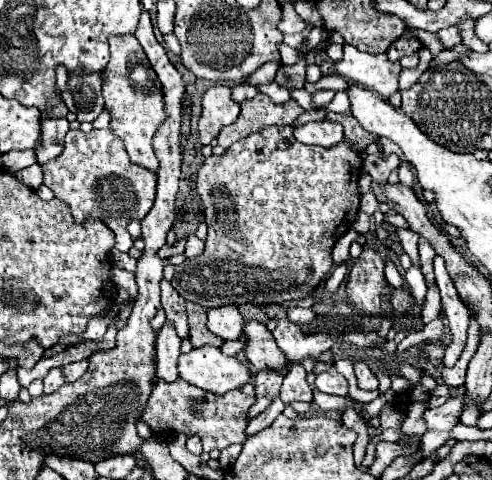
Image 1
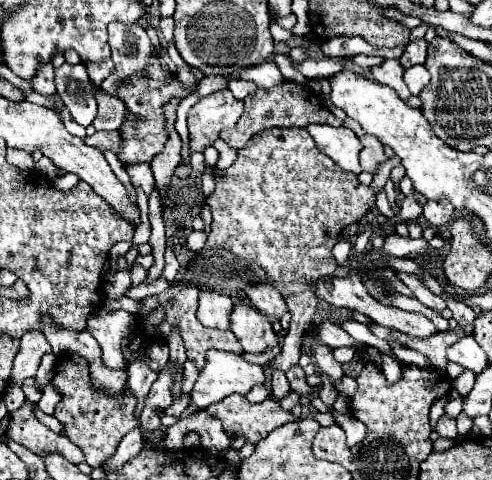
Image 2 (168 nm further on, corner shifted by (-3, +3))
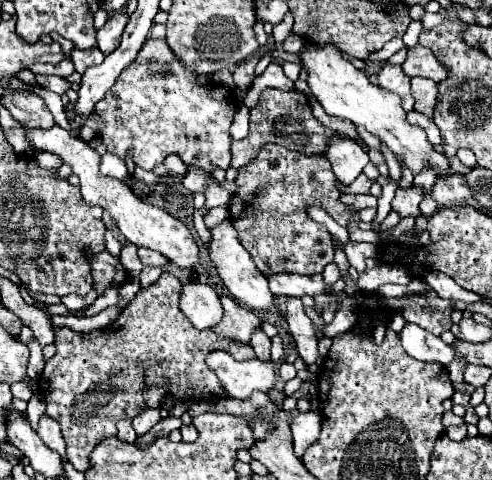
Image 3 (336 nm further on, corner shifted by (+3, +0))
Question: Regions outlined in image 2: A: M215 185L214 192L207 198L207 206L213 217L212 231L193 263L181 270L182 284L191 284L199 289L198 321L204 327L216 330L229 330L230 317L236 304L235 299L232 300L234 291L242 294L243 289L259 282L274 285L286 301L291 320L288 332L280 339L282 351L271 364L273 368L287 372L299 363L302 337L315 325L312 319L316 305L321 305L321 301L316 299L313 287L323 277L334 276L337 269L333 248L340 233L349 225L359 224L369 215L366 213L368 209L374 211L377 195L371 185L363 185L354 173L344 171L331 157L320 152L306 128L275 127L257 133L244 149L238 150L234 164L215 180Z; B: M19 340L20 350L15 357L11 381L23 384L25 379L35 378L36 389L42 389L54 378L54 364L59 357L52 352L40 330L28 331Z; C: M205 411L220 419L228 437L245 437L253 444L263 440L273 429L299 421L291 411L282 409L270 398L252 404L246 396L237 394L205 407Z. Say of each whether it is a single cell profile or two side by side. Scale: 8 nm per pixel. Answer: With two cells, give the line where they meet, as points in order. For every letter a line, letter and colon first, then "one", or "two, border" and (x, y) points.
A: two, border (199, 290), (212, 289), (232, 295)
B: two, border (51, 352), (48, 352), (41, 359), (34, 377)
C: one

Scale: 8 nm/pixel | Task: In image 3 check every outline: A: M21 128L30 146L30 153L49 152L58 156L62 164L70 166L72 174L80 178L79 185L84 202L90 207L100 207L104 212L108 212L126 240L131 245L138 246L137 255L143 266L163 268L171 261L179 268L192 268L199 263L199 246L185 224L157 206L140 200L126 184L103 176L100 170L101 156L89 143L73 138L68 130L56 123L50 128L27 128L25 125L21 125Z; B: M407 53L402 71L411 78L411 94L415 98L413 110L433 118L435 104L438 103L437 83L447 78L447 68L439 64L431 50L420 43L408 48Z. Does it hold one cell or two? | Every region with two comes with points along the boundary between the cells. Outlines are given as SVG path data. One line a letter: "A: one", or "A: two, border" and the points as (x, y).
A: two, border (138, 247), (141, 245), (159, 251), (168, 260)
B: two, border (411, 79), (415, 75), (419, 75), (429, 77), (436, 83)

